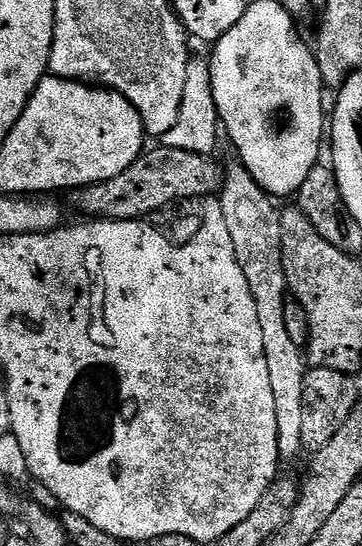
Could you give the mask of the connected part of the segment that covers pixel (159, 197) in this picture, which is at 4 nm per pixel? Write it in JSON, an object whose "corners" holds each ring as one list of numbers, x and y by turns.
{"corners":[[156,146,155,149,144,151,138,160,129,166,117,178,109,178,100,184,89,184,79,186,74,189,71,200,75,203,75,208,79,212,84,212,84,217,97,220,143,220,151,218,158,208,167,208,170,204,175,204,178,200,199,200,210,197,218,193,221,187,221,172,215,169,214,159,199,154,193,154,187,150,177,150,176,148,165,148]]}

